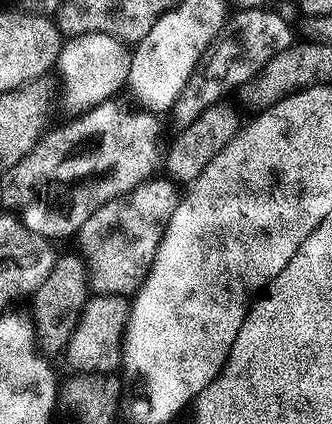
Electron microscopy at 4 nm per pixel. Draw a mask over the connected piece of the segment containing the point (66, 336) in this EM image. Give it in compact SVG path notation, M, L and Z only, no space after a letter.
M57 255L54 270L38 286L38 290L31 297L32 309L30 315L36 326L36 343L43 355L55 358L63 353L70 342L70 334L74 334L74 326L78 326L78 318L86 306L90 289L88 287L88 267L84 265L84 257Z

